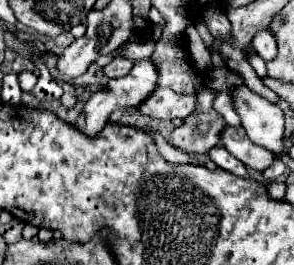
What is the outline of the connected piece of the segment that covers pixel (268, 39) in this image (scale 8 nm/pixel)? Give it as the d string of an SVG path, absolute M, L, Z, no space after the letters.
M266 29L266 31L260 31L254 39L252 39L252 45L254 49L258 51L258 55L264 59L264 61L272 61L276 55L278 55L278 47L276 47L276 39L274 35Z

